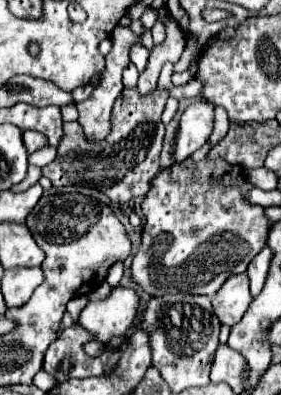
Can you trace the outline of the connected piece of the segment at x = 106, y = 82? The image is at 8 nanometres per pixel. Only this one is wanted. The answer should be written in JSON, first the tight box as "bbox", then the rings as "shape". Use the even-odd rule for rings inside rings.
{"bbox":[77,27,141,141],"shape":[[[115,27],[115,31],[113,31],[113,49],[111,49],[111,53],[105,57],[107,67],[105,67],[105,71],[103,71],[103,77],[101,77],[99,85],[93,89],[93,93],[91,93],[85,101],[77,103],[79,123],[81,123],[81,127],[85,129],[85,135],[87,135],[91,141],[97,141],[97,139],[105,137],[105,133],[109,133],[111,107],[113,107],[113,103],[115,103],[115,97],[123,91],[121,73],[123,73],[123,69],[131,63],[131,61],[129,61],[129,49],[131,49],[135,43],[141,43],[141,37],[135,35],[129,27]]]}

